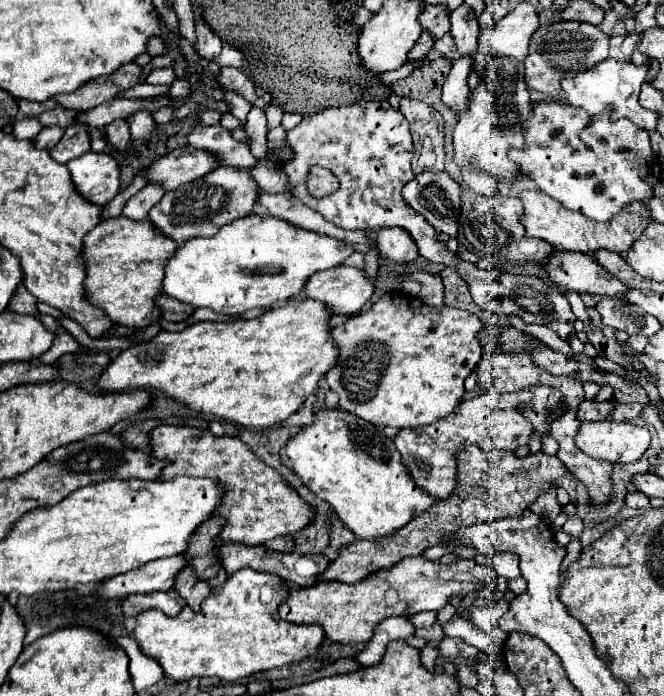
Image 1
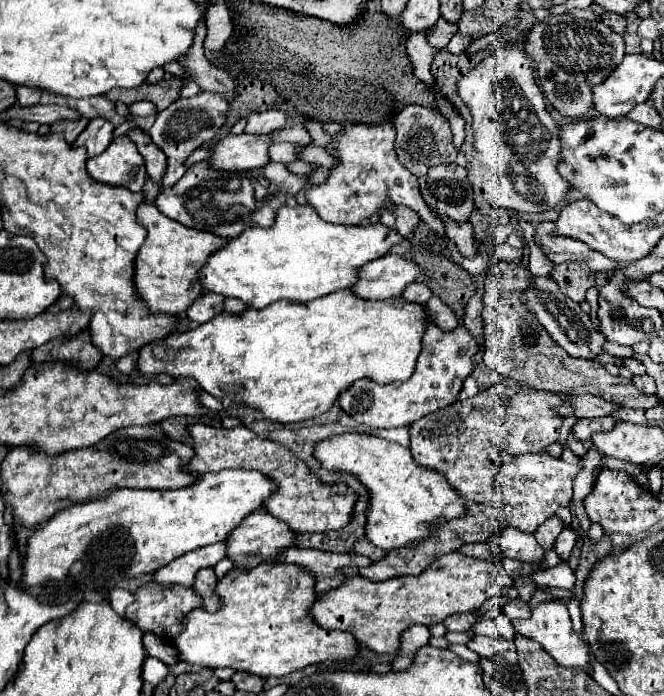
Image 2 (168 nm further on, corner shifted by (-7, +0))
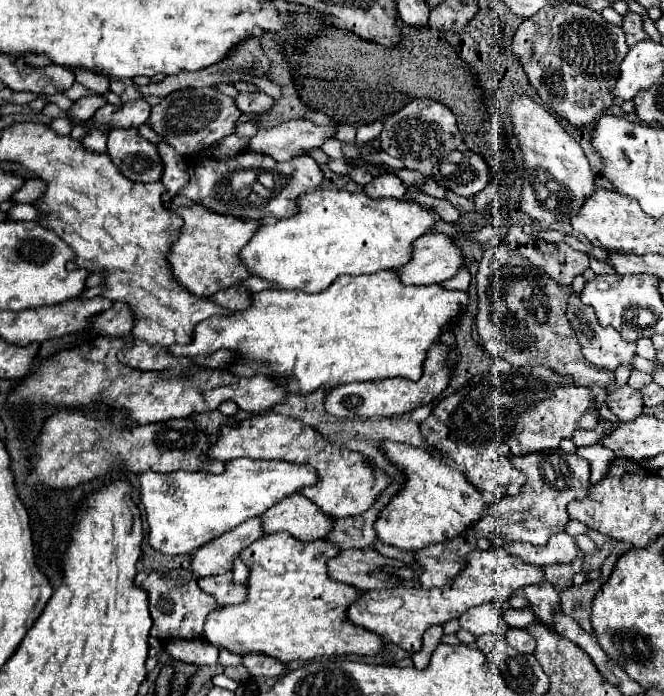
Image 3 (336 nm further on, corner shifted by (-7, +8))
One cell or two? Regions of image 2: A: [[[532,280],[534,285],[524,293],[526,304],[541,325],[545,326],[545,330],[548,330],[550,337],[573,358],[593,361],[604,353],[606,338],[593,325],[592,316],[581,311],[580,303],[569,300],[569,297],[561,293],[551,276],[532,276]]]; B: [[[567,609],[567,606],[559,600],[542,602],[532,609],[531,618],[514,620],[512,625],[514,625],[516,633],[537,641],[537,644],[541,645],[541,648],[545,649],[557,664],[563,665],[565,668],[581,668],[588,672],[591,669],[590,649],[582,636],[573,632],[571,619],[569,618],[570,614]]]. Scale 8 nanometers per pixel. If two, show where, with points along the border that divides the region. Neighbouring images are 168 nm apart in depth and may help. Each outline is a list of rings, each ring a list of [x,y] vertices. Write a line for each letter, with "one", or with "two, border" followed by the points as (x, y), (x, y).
A: one
B: one

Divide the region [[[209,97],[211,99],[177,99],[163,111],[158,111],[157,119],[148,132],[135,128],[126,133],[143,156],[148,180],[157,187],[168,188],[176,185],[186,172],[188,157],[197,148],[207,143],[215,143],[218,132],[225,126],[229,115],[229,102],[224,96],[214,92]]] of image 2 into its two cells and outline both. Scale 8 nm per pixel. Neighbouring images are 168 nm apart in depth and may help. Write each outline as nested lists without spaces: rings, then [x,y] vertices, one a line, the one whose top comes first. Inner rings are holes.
[[[214,92],[211,93],[209,97],[211,97],[211,99],[180,98],[174,101],[172,105],[169,105],[169,107],[163,109],[163,111],[158,111],[156,114],[157,119],[155,119],[153,127],[149,129],[148,135],[151,137],[151,141],[161,148],[161,151],[167,156],[167,170],[165,176],[163,176],[161,188],[168,188],[176,185],[177,181],[179,181],[186,172],[186,160],[188,157],[191,156],[197,148],[207,143],[215,143],[218,132],[225,126],[229,115],[229,102],[225,100],[224,96]]]
[[[140,128],[130,130],[126,135],[134,141],[139,154],[143,156],[148,180],[156,184],[157,187],[161,187],[163,176],[165,176],[167,170],[167,156],[165,153],[151,141],[148,132]]]

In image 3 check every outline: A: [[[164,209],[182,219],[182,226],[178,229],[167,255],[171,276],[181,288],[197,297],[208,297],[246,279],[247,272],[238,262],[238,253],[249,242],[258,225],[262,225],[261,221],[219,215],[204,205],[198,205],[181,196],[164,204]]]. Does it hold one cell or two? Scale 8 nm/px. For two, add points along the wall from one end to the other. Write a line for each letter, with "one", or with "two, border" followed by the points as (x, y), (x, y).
A: one

